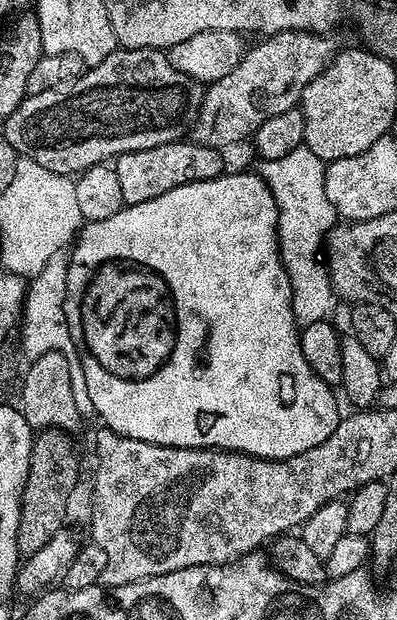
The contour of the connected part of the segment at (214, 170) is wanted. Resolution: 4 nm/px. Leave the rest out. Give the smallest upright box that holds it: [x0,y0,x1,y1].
[112,141,223,205]

